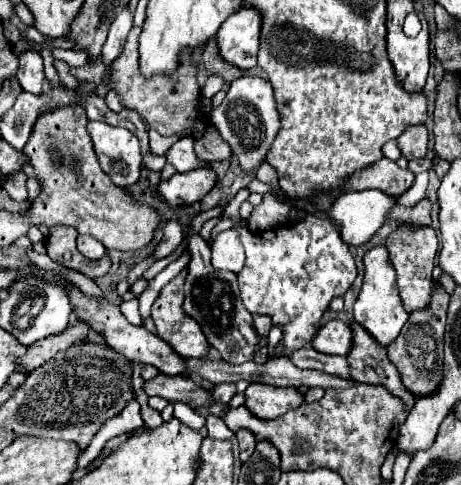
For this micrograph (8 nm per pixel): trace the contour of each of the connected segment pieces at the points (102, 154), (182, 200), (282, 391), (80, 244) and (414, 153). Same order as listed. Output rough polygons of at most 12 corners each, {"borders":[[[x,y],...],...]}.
{"borders":[[[89,122],[101,170],[135,184],[143,162],[127,128]],[[211,166],[177,172],[159,182],[169,206],[203,200],[217,184]],[[251,384],[247,410],[275,420],[303,404],[297,388]],[[91,236],[77,238],[79,252],[89,260],[105,254],[103,244]],[[407,126],[397,144],[407,160],[425,158],[429,132]]]}

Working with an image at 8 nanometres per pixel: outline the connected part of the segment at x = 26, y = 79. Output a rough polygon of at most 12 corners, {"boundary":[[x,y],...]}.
{"boundary":[[33,50],[19,54],[19,84],[41,94],[43,58]]}

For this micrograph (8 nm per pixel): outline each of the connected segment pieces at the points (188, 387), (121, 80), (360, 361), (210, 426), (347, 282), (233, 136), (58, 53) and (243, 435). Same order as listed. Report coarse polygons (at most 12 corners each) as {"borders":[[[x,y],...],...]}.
{"borders":[[[161,372],[145,380],[147,396],[181,400],[191,408],[209,404],[211,394],[187,376]],[[133,26],[111,88],[161,136],[199,138],[195,64],[175,80],[139,72]],[[351,322],[351,378],[415,404],[399,372],[361,324]],[[223,416],[207,418],[207,436],[215,440],[229,440],[233,433]],[[307,214],[269,232],[225,216],[247,254],[251,314],[283,326],[285,356],[311,342],[357,276],[333,220]],[[237,78],[211,110],[243,172],[281,130],[273,86]],[[57,48],[53,58],[65,60],[69,66],[83,66],[83,52]],[[239,430],[241,460],[255,452],[257,438],[251,430]]]}

